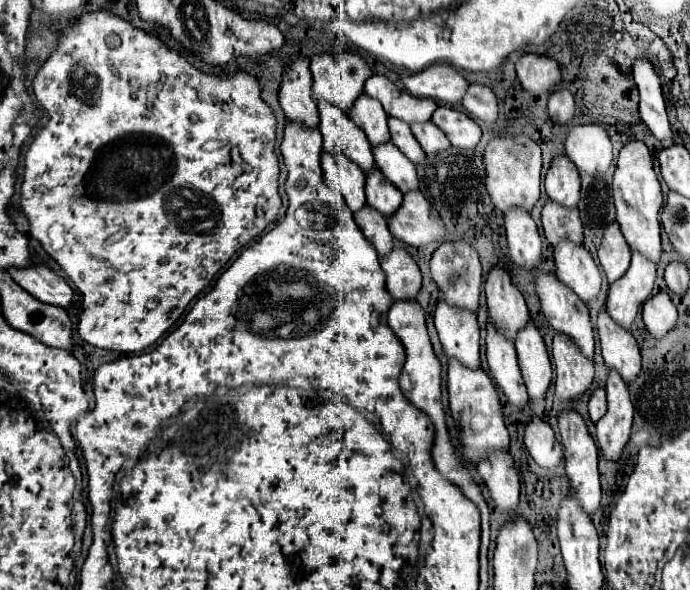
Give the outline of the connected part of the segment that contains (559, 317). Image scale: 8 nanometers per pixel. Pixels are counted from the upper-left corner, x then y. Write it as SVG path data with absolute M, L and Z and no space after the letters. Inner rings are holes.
M536 272L536 292L546 320L556 332L568 334L586 358L594 358L594 334L586 304L554 278L554 272Z

